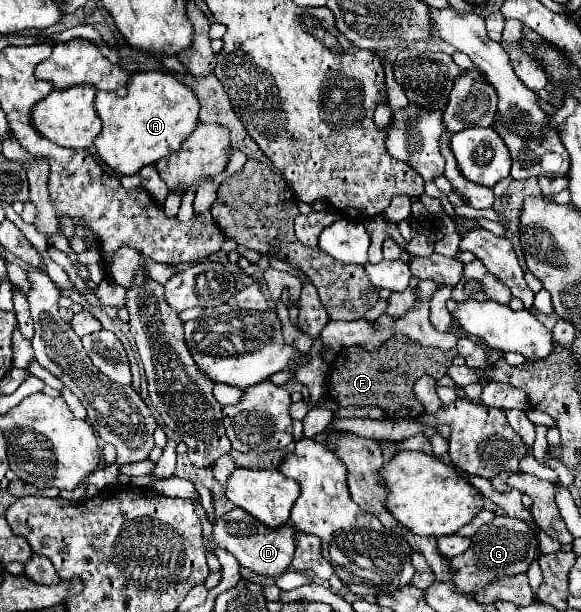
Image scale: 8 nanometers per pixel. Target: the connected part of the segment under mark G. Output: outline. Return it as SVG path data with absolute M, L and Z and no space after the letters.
M495 516L489 524L479 528L479 532L471 538L471 546L463 554L451 558L455 590L463 596L475 596L491 582L527 572L535 560L537 544L537 532L527 522L511 516Z

